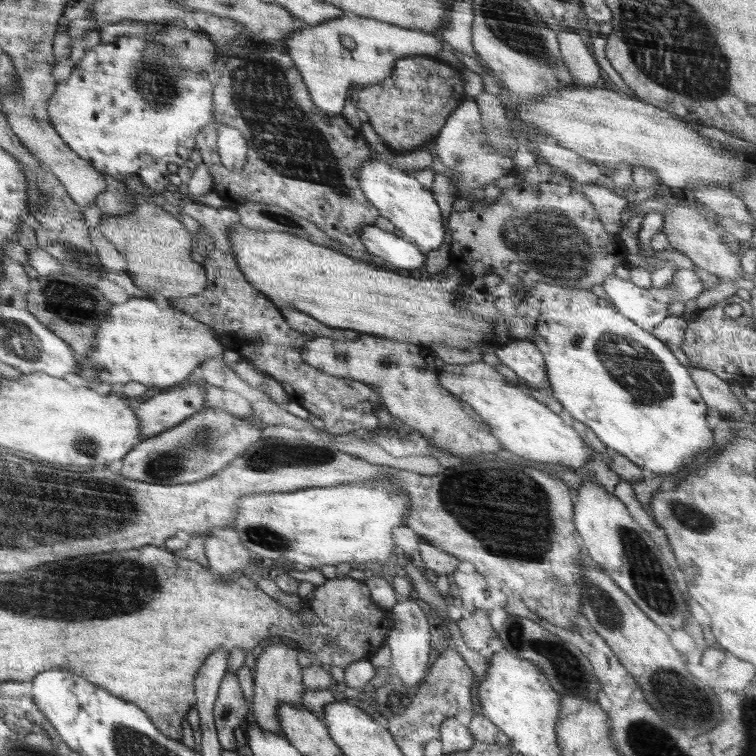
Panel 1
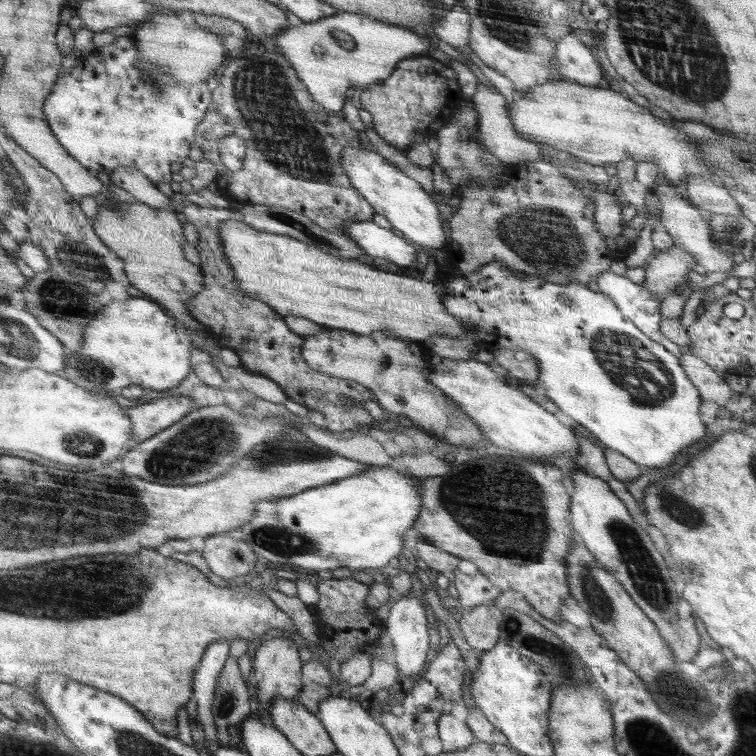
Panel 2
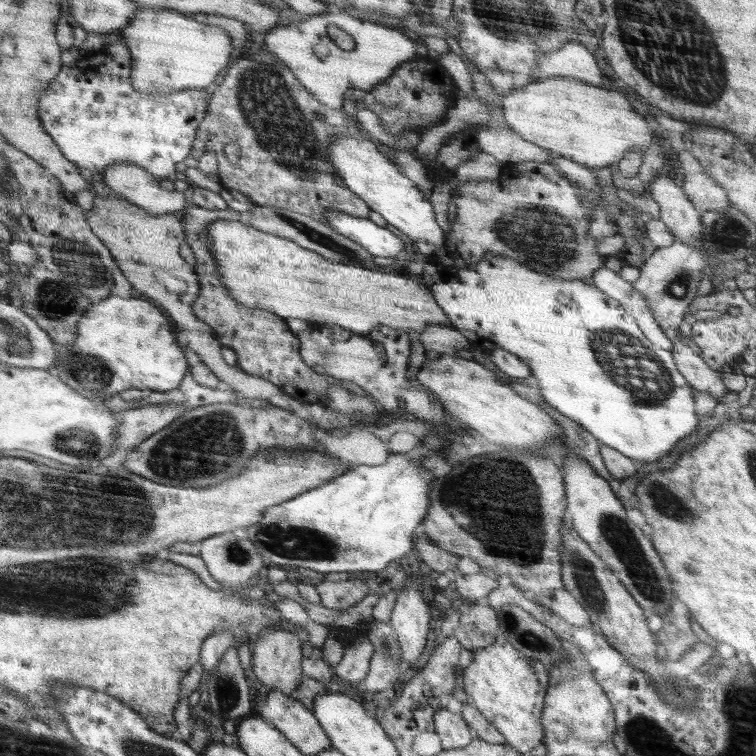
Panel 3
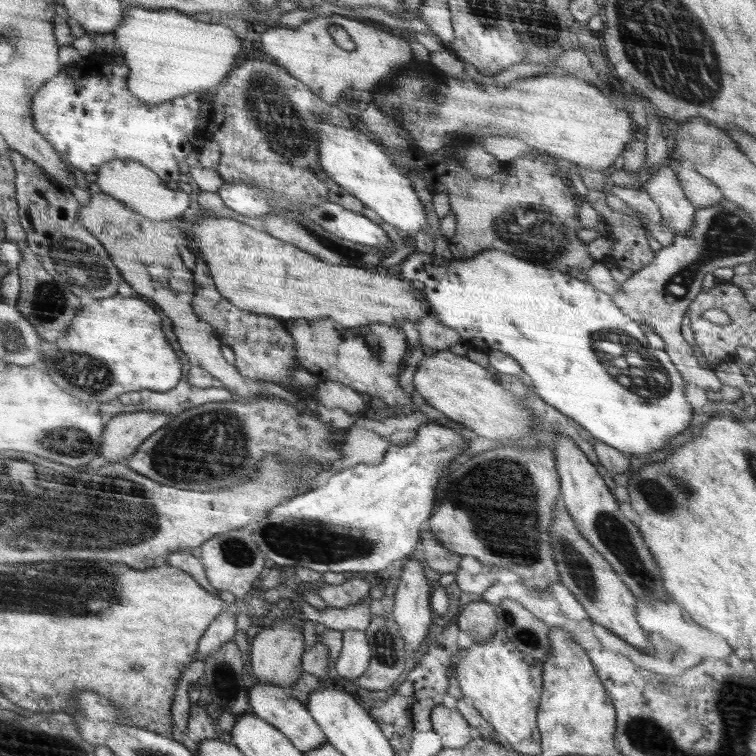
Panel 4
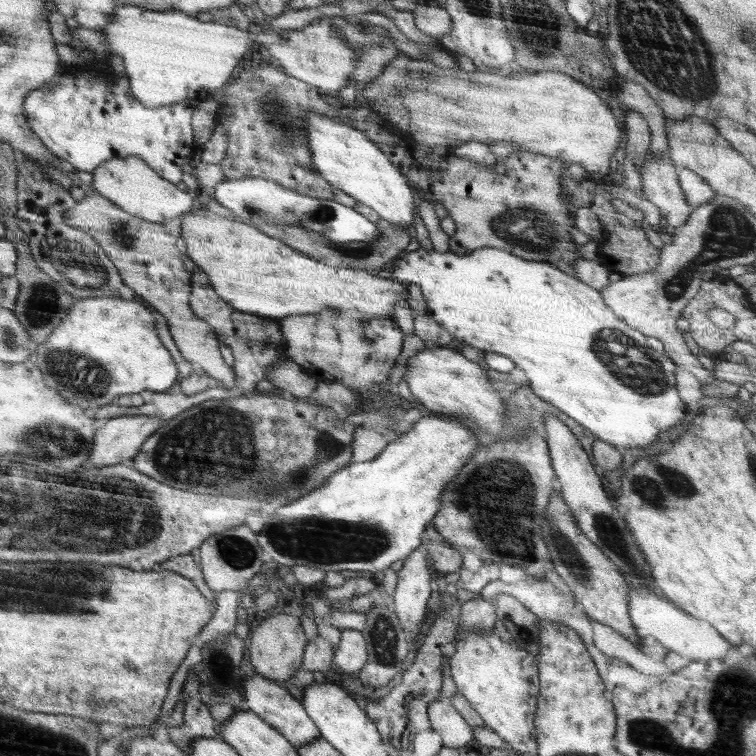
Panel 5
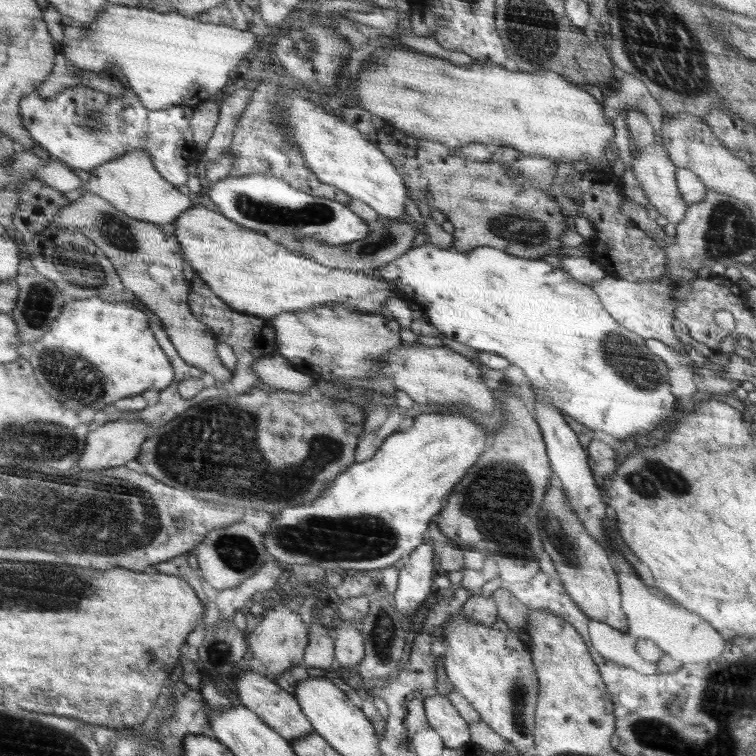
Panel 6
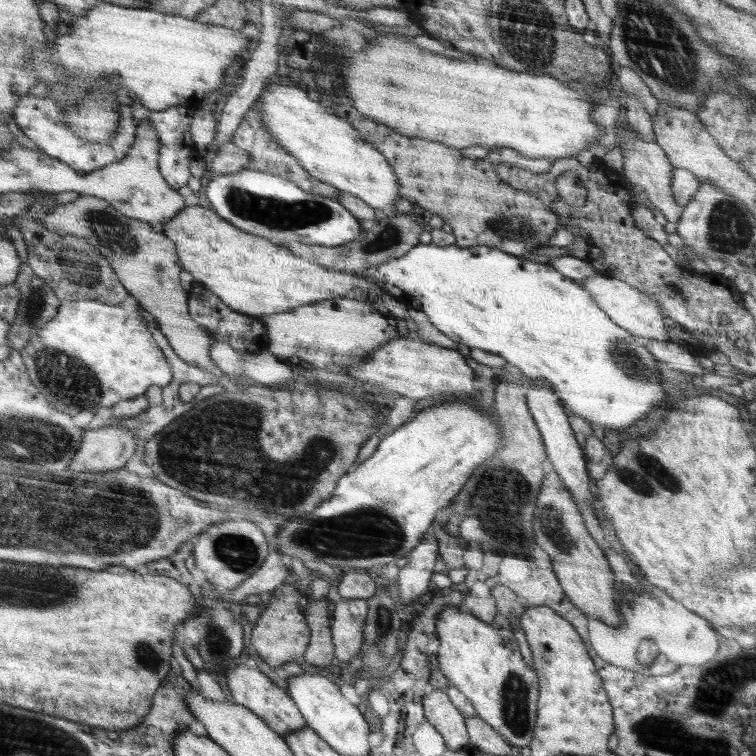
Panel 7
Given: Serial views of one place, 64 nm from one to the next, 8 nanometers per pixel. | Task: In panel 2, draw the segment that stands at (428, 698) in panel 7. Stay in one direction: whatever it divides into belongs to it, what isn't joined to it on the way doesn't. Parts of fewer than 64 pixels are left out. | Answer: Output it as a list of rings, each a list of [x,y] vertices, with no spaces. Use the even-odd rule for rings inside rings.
[[[450,713],[441,714],[438,719],[438,734],[443,752],[452,752],[470,746],[476,738],[462,720]]]

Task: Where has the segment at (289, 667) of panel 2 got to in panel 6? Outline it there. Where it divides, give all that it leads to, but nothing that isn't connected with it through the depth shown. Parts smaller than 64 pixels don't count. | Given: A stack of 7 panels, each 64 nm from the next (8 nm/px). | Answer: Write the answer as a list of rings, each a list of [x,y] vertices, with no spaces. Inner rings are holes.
[[[283,603],[279,605],[273,604],[272,608],[265,612],[263,619],[254,627],[246,639],[250,644],[250,650],[252,650],[254,658],[258,658],[262,662],[262,666],[264,666],[265,672],[263,674],[270,678],[272,676],[277,677],[285,670],[296,666],[304,656],[304,648],[309,645],[308,630],[302,624],[300,616]]]

